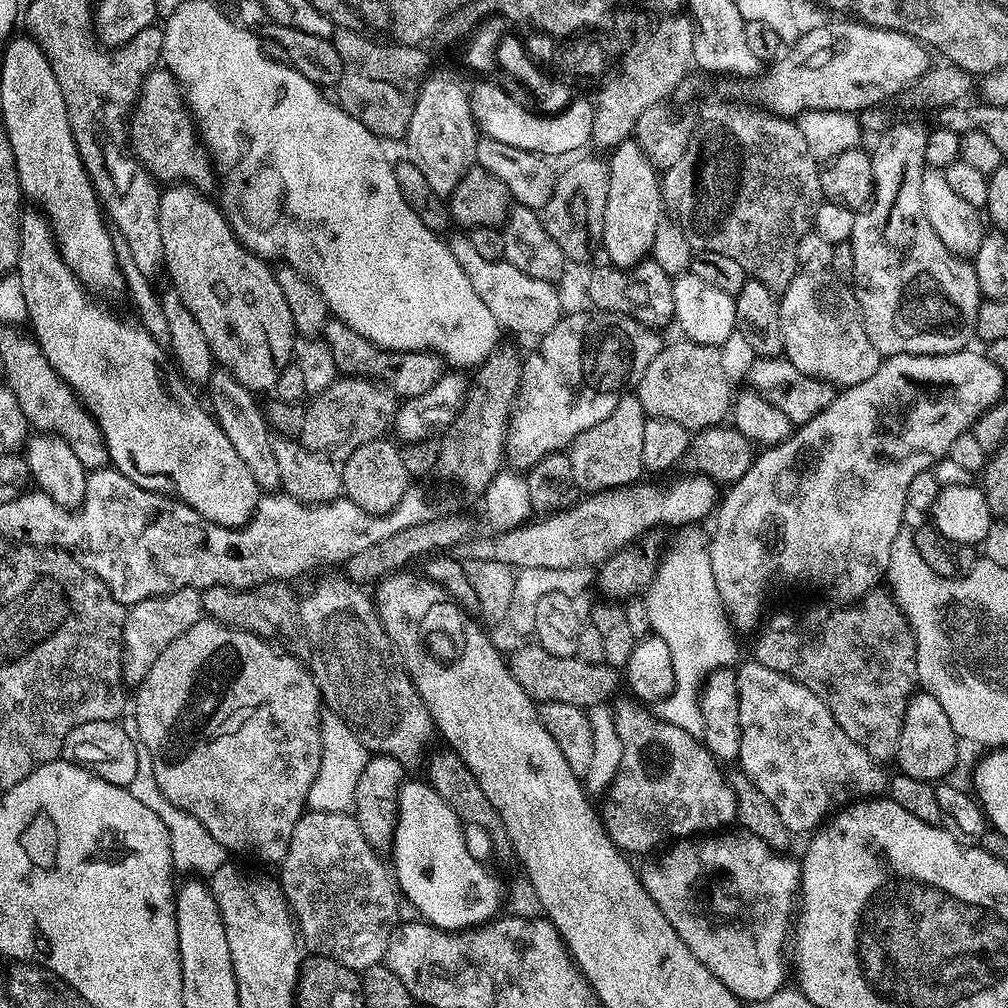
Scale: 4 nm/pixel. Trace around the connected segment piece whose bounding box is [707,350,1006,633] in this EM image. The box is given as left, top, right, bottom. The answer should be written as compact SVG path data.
M973 350L962 352L947 352L941 356L911 356L910 354L898 354L881 359L876 373L866 382L858 382L854 386L837 391L836 396L822 410L822 414L814 414L810 422L799 425L788 439L780 444L774 444L763 449L764 452L753 459L750 470L742 474L742 478L723 493L718 507L714 512L716 529L707 541L708 553L710 554L710 570L714 570L714 586L718 586L720 603L731 627L737 633L759 629L762 624L764 612L764 595L768 592L771 584L809 584L812 588L821 588L833 596L836 602L855 602L861 600L867 592L873 591L876 584L885 579L890 566L890 550L898 538L898 534L905 527L904 512L909 507L908 495L911 483L922 471L933 469L944 457L947 457L950 446L963 432L969 431L976 419L986 410L990 410L995 404L1001 403L1004 392L1004 380L1006 373L994 362L990 362L987 354L980 356Z

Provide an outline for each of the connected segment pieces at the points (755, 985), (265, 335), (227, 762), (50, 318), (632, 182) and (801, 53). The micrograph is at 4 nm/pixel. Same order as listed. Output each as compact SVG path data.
M700 834L695 838L677 839L671 845L673 848L661 860L656 860L653 864L642 868L642 879L650 898L654 898L654 902L662 910L662 914L666 914L666 922L670 922L670 926L674 926L674 930L678 930L678 938L682 938L682 942L686 942L690 954L694 954L694 958L698 958L698 962L702 962L702 966L706 966L706 970L710 970L710 974L714 974L714 978L718 978L718 982L722 982L722 986L726 986L726 990L734 993L736 999L741 1002L765 1000L770 998L770 994L780 991L786 984L786 980L784 980L784 943L787 940L789 943L790 929L794 924L794 913L798 908L800 860L796 858L791 860L790 857L784 856L788 854L766 846L766 842L762 842L756 836L739 834L740 836L732 837L724 835L728 834Z
M173 184L161 191L158 230L162 234L163 267L166 272L168 268L171 287L180 295L182 302L186 302L190 314L194 314L202 334L206 334L215 363L227 368L251 392L271 393L282 370L293 363L298 333L290 318L290 306L286 306L286 294L282 294L282 286L278 286L269 261L255 256L237 238L219 203L211 195L188 184Z
M201 618L182 638L174 638L162 654L150 666L150 674L139 684L134 692L134 718L138 722L139 743L143 751L150 754L150 762L154 766L154 778L158 782L158 790L174 802L186 814L198 818L206 830L229 853L237 852L240 856L253 856L264 864L278 866L286 858L286 850L290 850L290 834L294 834L294 826L300 821L306 811L310 788L318 778L320 763L322 762L322 697L320 688L313 678L309 665L301 657L275 643L269 642L263 636L256 636L252 632L244 632L241 628L232 628L211 618Z
M24 210L20 213L18 262L14 269L14 275L22 282L22 298L26 298L26 314L28 315L26 324L27 327L32 327L30 329L31 335L42 350L42 354L50 362L50 366L72 387L81 404L96 420L96 424L100 428L100 433L104 439L104 445L108 451L111 467L115 468L117 472L122 473L126 478L130 478L130 482L142 486L146 490L163 492L166 496L175 496L183 504L188 504L194 510L198 510L198 514L202 514L202 518L206 518L210 522L221 524L227 528L244 527L251 520L254 510L260 502L262 489L258 486L258 482L254 482L254 474L250 474L250 469L246 467L246 462L242 462L241 456L238 455L238 450L234 450L234 446L230 443L230 438L226 438L226 434L221 430L220 423L212 415L211 411L205 407L202 400L202 405L200 405L199 398L191 392L193 389L190 387L188 380L181 375L180 369L170 359L165 345L159 344L139 322L133 322L131 319L129 319L130 321L123 320L122 317L115 316L106 305L99 304L96 300L91 300L91 298L96 298L90 295L89 289L80 283L80 279L72 273L70 266L66 266L66 262L60 256L56 240L52 237L52 228L48 225L48 220L43 212L39 210L31 211Z
M635 138L617 144L609 156L612 157L606 160L606 214L600 240L609 265L631 266L639 264L652 251L654 230L662 219L662 180L655 166L642 154Z
M836 18L833 24L820 24L817 28L801 31L795 44L791 45L771 65L768 72L768 89L761 94L759 103L777 116L795 118L810 110L842 110L859 114L865 108L883 105L891 96L899 97L920 80L930 67L929 49L915 36L895 32L889 28L873 28L855 18Z

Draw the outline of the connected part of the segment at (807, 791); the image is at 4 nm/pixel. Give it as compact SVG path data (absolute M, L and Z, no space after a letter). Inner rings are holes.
M748 658L744 665L736 668L738 682L738 722L740 723L740 755L738 768L748 775L750 782L766 794L774 810L778 810L778 818L782 818L786 830L793 834L813 830L825 823L837 810L855 804L858 800L876 798L887 789L889 777L879 763L858 746L834 722L834 714L806 686L794 682L788 676L778 674L778 670L770 670L770 666L762 666L754 658Z

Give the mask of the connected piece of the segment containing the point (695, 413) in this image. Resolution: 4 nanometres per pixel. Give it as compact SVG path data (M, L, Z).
M677 338L673 344L665 343L658 354L654 354L654 362L646 366L634 395L642 402L645 417L670 418L670 422L678 422L678 426L686 426L689 430L715 428L729 419L734 399L734 388L728 385L728 372L724 369L724 356L715 344L699 344L693 340Z

